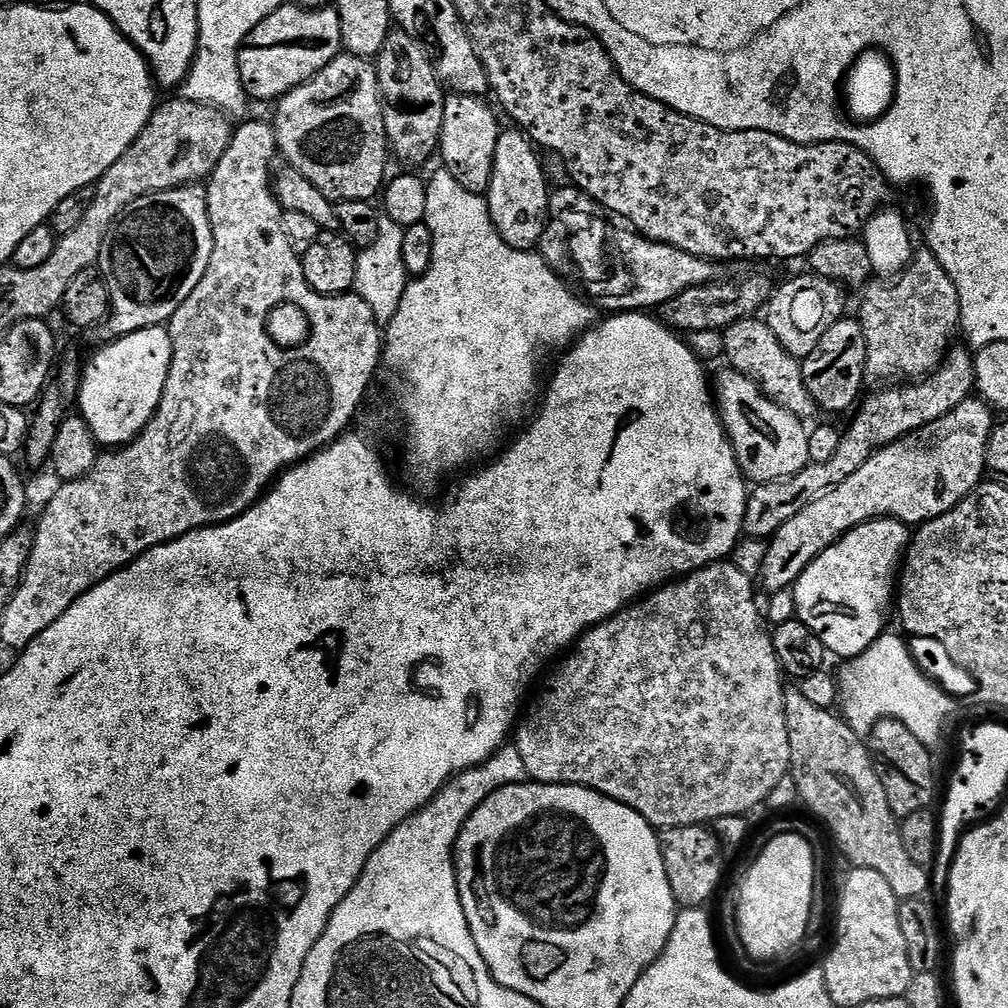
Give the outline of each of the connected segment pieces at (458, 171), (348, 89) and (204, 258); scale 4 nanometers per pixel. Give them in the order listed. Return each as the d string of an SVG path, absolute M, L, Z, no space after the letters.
M466 94L445 95L438 149L438 160L444 163L441 164L443 171L454 174L462 187L470 190L470 194L479 196L484 196L490 186L494 170L494 149L498 146L502 131L501 117L497 109L491 103L488 105L488 102L487 99Z
M347 54L336 56L334 62L330 62L321 72L314 74L314 78L310 78L302 86L298 86L280 97L275 108L276 120L274 119L274 127L279 155L288 159L285 160L287 167L298 170L298 174L302 174L302 178L310 178L310 182L314 182L314 186L318 186L318 190L322 190L322 194L327 200L333 202L342 200L346 202L358 202L359 200L375 201L381 195L385 185L383 175L390 161L390 145L388 143L388 135L386 134L386 126L384 125L384 104L380 95L380 83L376 77L375 67L365 57L349 56Z
M200 186L171 188L151 192L126 206L114 218L100 251L99 270L110 294L112 307L108 319L99 329L101 341L111 342L121 336L129 336L138 330L167 325L173 314L194 294L194 286L202 282L206 266L210 266L210 254L214 250L214 238L208 213L208 193Z

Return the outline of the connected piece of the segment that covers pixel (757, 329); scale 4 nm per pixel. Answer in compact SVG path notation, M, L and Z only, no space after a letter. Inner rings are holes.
M746 317L724 329L723 334L727 363L732 363L729 365L735 371L755 382L762 395L796 417L807 418L806 416L817 415L818 409L814 398L810 398L810 390L806 390L801 361L790 355L786 347L778 342L777 335L764 318Z

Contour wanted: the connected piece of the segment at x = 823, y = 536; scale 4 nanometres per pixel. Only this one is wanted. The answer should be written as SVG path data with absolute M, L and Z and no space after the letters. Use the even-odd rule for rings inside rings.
M969 398L962 402L962 406L954 406L946 418L938 418L938 422L926 425L917 444L911 444L908 438L887 444L866 462L862 462L862 466L858 466L858 470L854 470L846 482L838 482L838 486L824 492L822 498L810 502L806 510L798 510L798 514L794 514L794 518L790 518L790 522L786 522L786 526L779 528L767 541L768 549L760 564L760 580L764 583L765 593L791 589L806 566L813 564L820 553L825 552L851 528L871 520L901 520L903 524L919 526L958 507L985 479L988 466L986 450L994 427L992 415L994 409L987 401Z

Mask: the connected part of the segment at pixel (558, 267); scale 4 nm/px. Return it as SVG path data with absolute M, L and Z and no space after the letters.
M575 186L567 187L551 193L542 255L561 278L575 285L597 309L608 308L604 310L612 314L656 310L683 291L717 279L713 261L647 240L627 227L615 228L608 224L609 217L596 201Z

